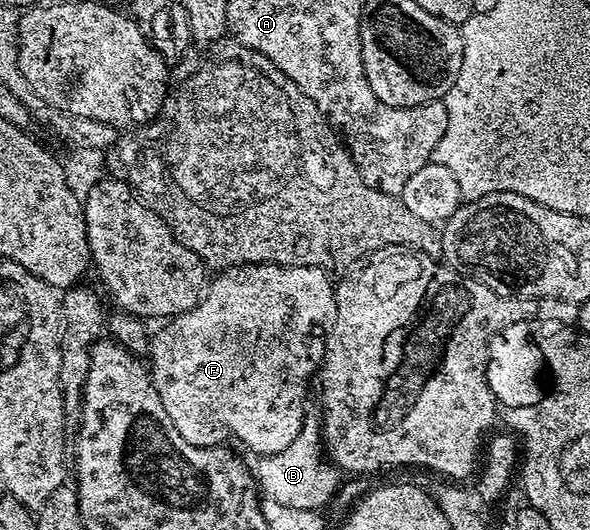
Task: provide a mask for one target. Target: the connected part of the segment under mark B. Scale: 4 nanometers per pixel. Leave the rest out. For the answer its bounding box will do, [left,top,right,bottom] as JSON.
[253,422,341,511]

